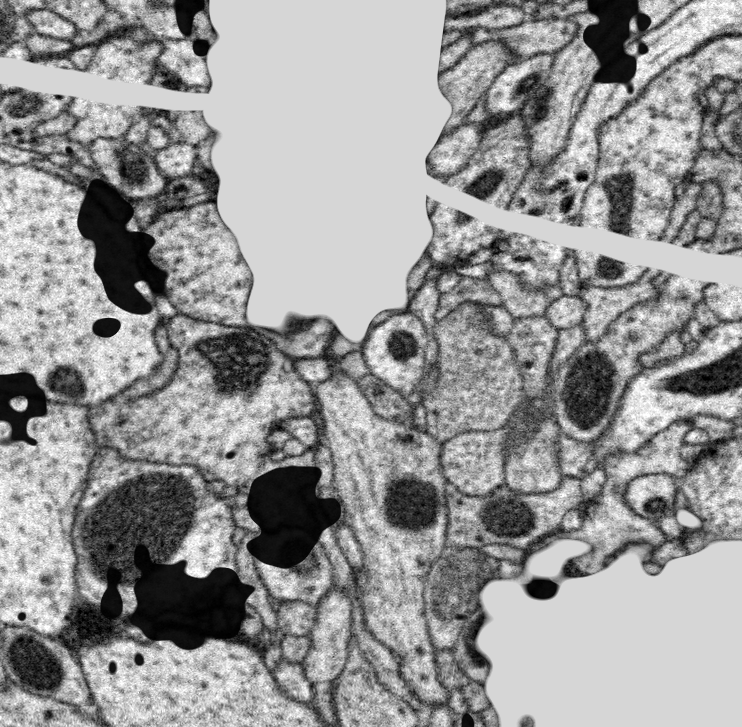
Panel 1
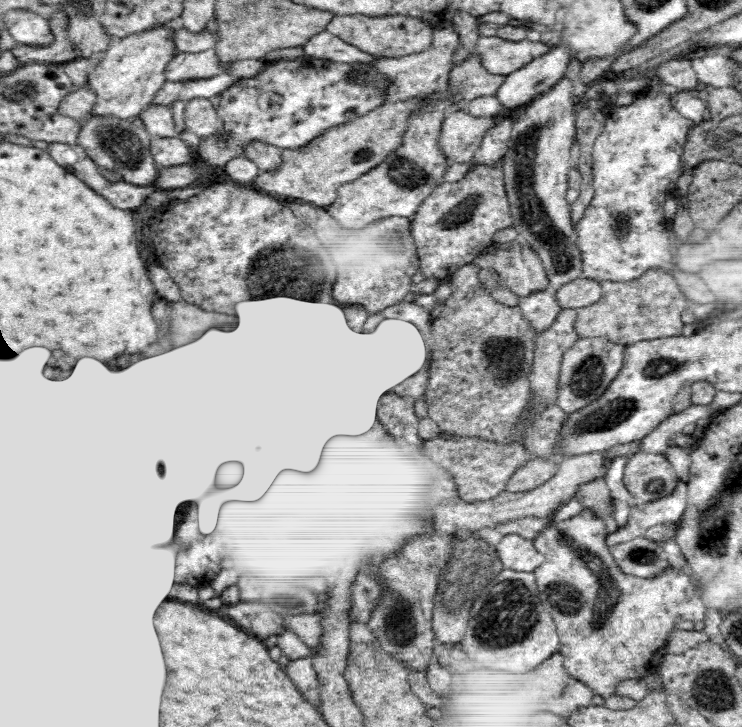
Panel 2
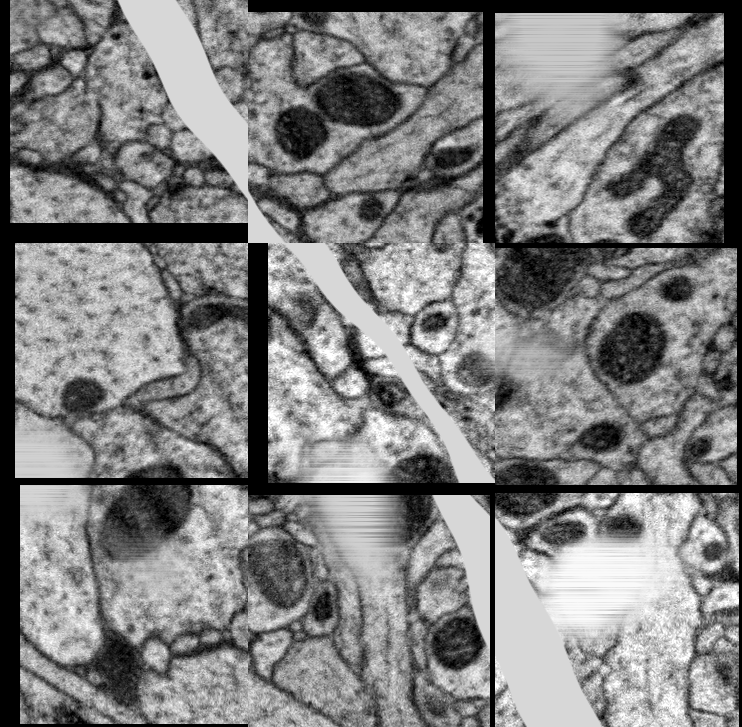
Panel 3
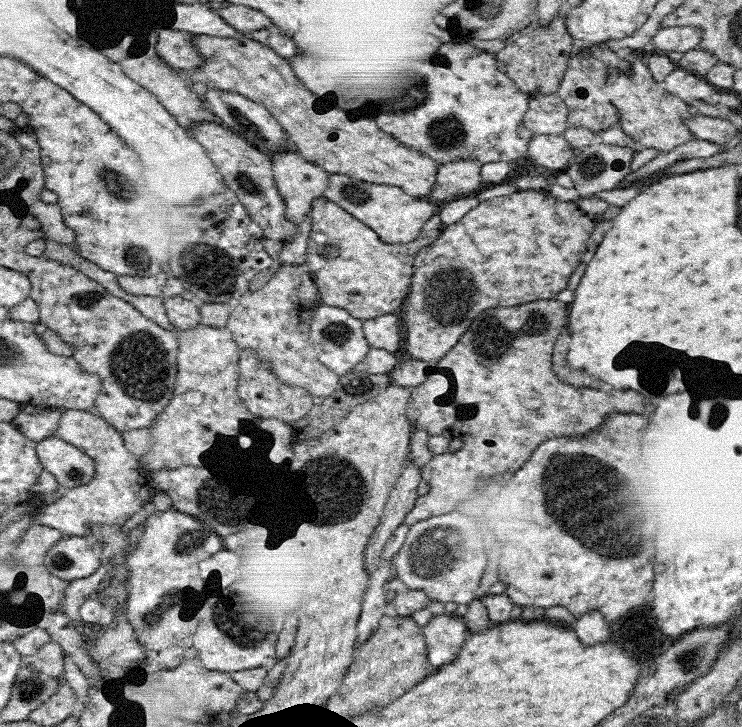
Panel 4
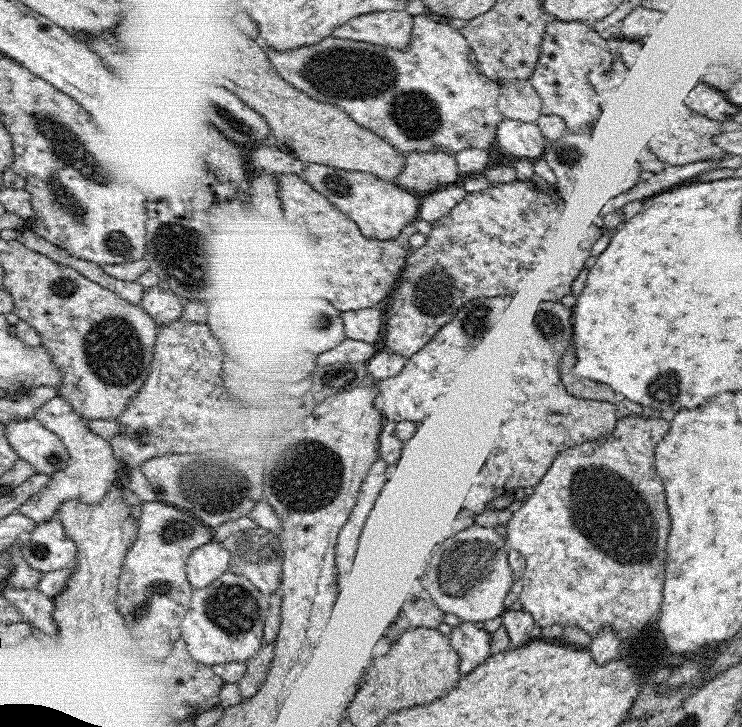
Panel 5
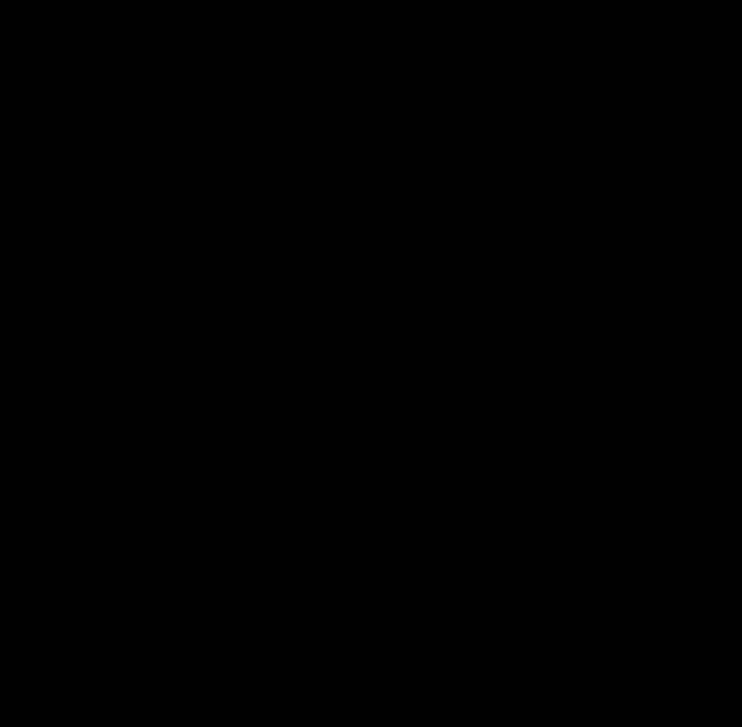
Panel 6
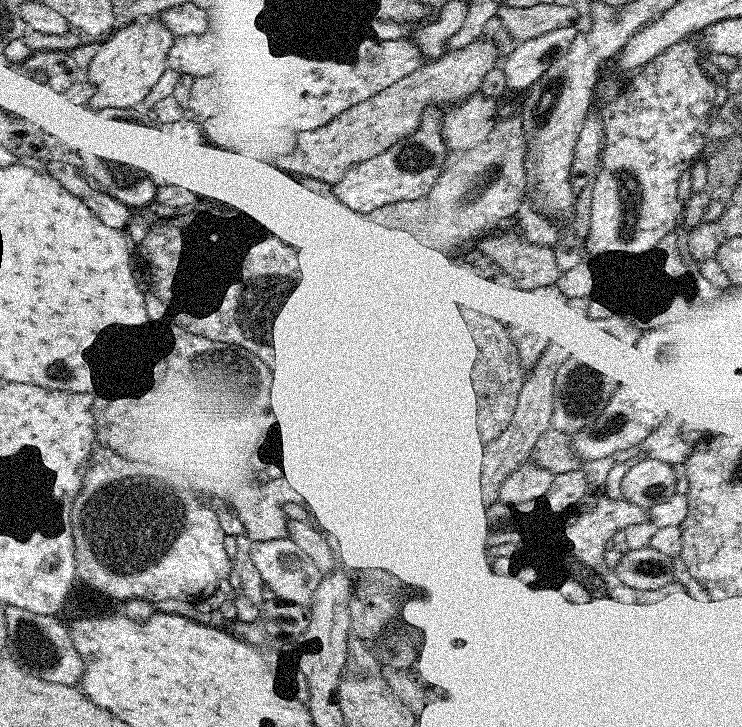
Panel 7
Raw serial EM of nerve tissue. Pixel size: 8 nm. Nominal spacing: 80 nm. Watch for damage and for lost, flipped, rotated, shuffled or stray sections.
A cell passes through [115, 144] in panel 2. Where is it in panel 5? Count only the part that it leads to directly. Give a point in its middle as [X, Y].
[579, 156]

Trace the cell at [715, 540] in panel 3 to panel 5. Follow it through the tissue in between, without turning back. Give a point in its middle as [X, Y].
[46, 548]

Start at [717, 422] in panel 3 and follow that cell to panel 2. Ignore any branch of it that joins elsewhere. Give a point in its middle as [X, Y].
[649, 476]

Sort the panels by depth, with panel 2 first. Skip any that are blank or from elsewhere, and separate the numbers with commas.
2, 7, 1, 4, 5, 3

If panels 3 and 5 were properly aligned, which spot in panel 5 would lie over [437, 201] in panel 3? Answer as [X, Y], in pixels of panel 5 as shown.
[271, 178]

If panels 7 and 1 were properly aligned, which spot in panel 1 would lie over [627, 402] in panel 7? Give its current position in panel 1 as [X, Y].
[627, 409]

